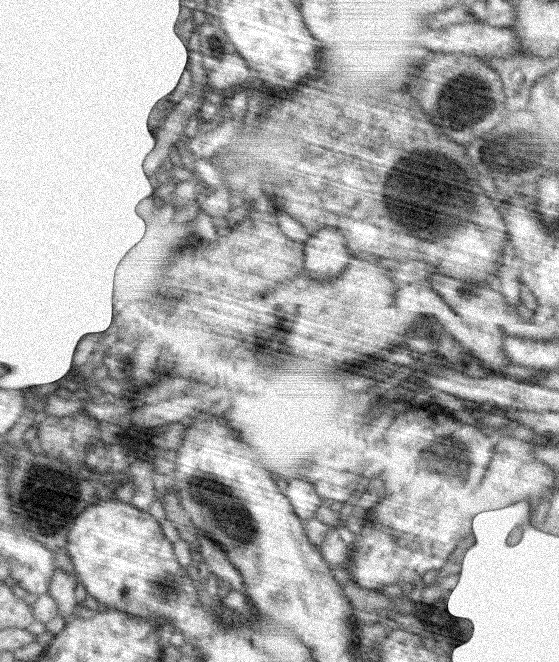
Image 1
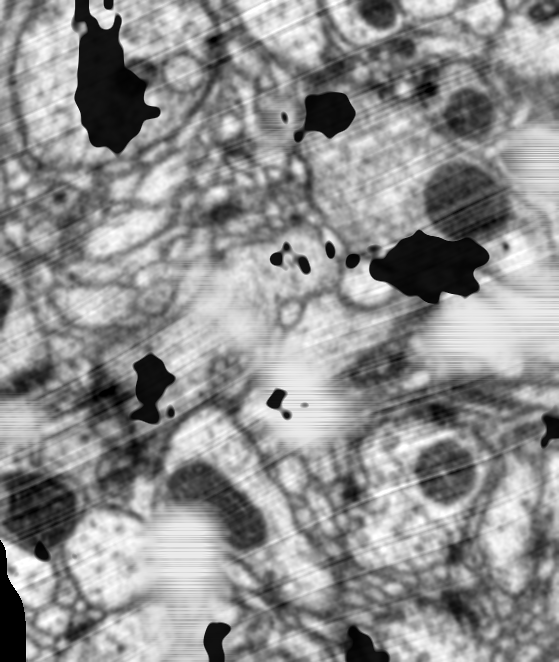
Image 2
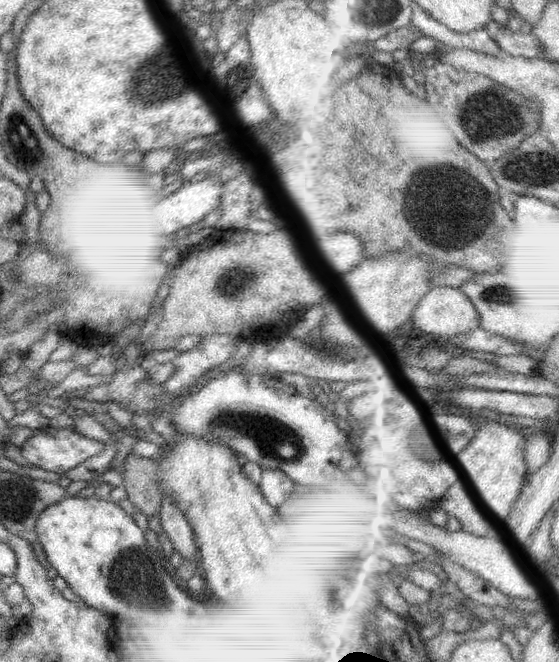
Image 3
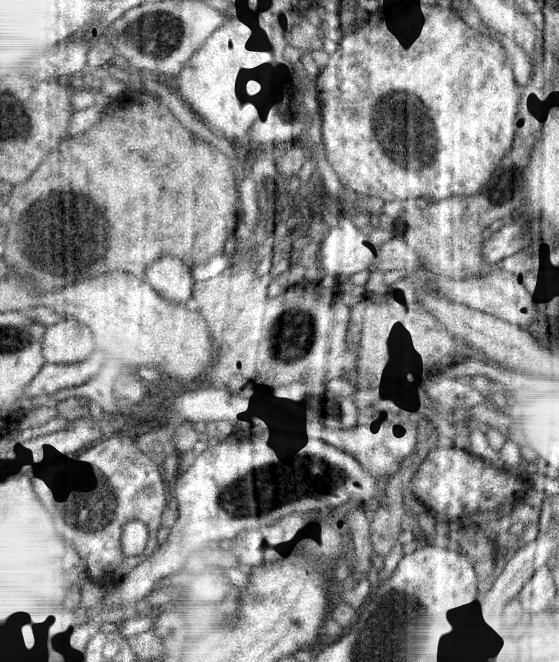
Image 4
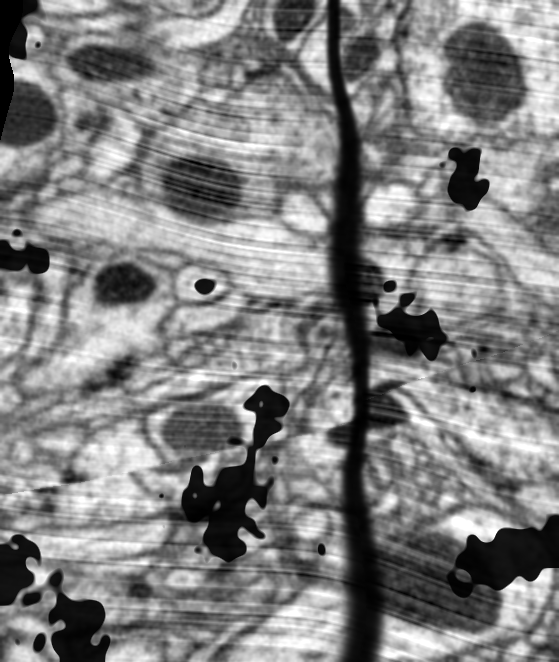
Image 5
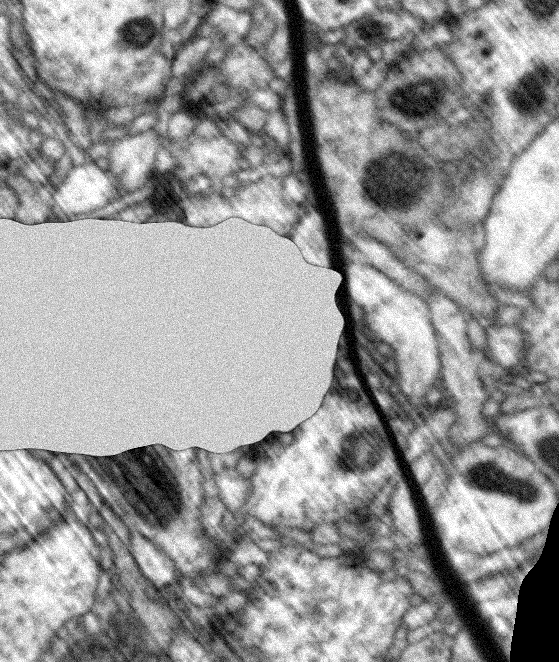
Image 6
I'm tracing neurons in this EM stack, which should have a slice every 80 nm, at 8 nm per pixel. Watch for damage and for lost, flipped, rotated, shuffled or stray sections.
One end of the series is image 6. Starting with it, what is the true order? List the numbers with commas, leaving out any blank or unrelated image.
6, 2, 1, 3, 4, 5

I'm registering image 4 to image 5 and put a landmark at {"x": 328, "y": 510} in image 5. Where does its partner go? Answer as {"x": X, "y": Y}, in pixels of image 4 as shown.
{"x": 220, "y": 575}

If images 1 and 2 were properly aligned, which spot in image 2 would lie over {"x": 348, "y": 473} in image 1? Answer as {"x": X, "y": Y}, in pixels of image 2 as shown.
{"x": 334, "y": 458}

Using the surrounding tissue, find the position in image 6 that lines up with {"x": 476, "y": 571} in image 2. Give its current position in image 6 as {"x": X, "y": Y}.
{"x": 387, "y": 531}

